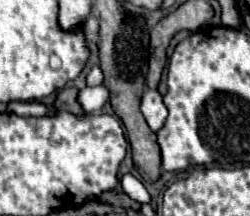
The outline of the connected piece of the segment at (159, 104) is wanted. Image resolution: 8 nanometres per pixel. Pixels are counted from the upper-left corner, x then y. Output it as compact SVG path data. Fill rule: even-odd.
M146 90L146 94L142 96L142 114L152 132L158 132L164 126L168 110L166 110L158 90Z

